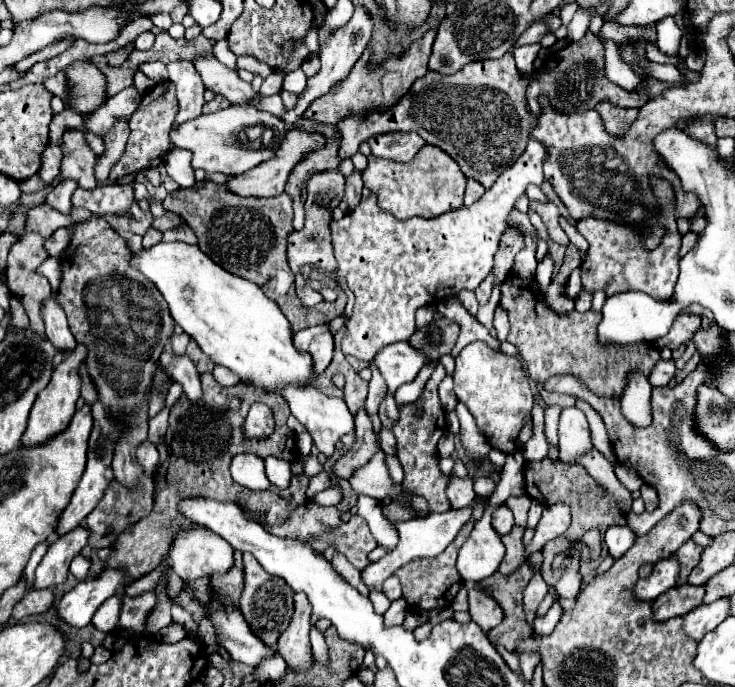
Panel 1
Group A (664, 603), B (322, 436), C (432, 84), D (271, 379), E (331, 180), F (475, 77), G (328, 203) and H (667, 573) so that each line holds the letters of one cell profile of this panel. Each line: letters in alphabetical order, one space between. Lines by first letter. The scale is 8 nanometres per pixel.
A
B
C F
D
E G
H

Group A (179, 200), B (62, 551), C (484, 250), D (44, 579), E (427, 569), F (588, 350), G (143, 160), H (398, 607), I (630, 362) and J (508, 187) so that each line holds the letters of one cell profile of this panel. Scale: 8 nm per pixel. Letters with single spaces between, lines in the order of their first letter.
A
B D
C J
E
F I
G
H

